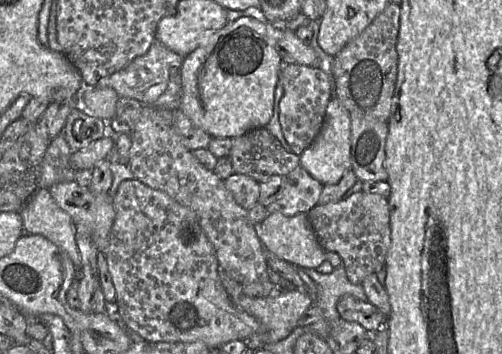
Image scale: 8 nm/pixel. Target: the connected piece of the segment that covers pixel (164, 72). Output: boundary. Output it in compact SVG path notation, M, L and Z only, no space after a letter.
M154 39L148 51L124 69L100 79L94 87L114 89L119 97L136 99L143 105L177 110L182 97L181 66L184 57Z

